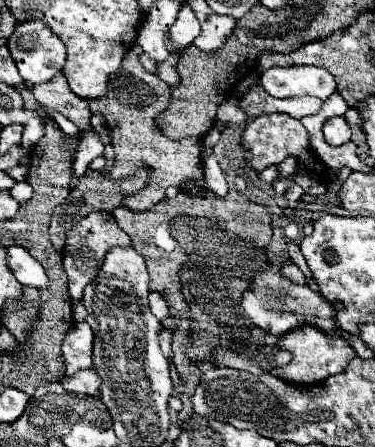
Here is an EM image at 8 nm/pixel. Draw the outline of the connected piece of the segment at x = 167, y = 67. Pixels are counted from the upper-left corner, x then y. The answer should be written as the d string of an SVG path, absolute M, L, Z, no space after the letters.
M171 54L167 60L163 62L157 62L157 74L163 82L167 82L171 88L179 84L179 74L177 74L177 60L179 56L177 54Z

